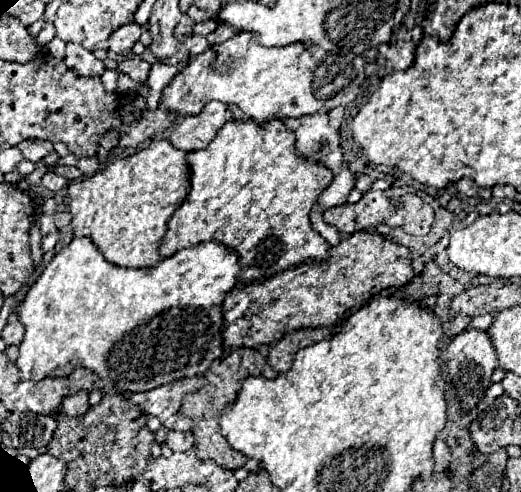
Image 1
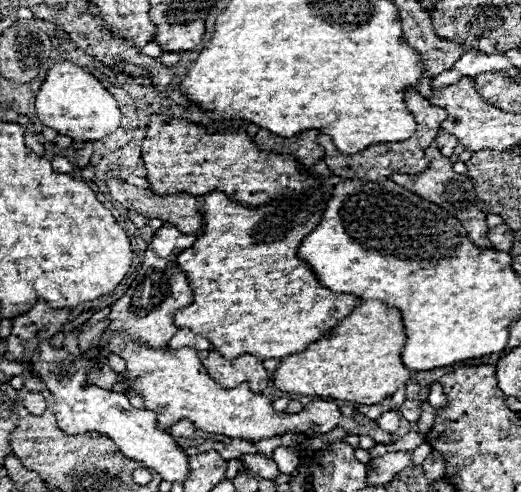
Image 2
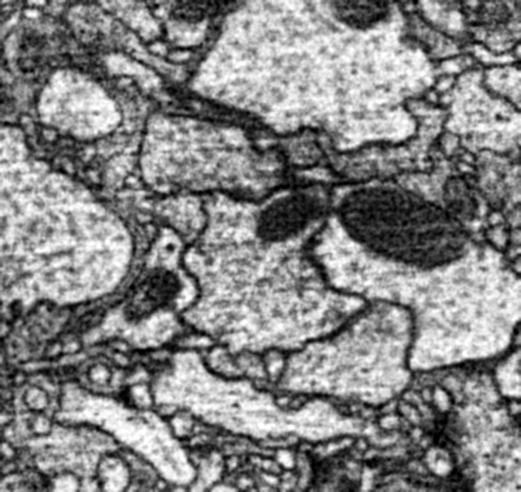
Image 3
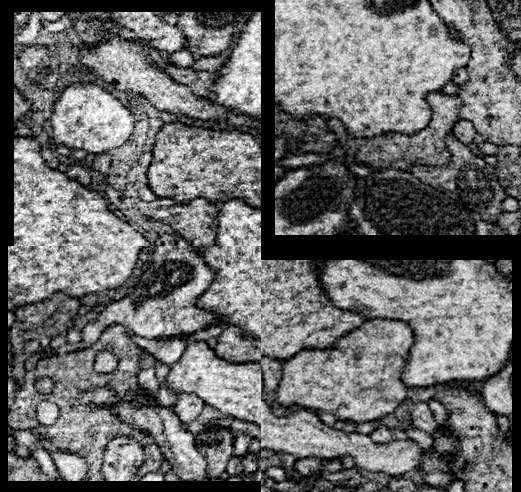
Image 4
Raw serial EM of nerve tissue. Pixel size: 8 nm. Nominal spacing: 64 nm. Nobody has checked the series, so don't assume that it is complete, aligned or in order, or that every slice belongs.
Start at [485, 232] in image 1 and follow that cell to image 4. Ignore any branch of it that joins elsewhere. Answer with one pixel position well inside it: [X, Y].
[86, 117]

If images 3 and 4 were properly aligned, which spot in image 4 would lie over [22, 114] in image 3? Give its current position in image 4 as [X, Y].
[35, 125]

